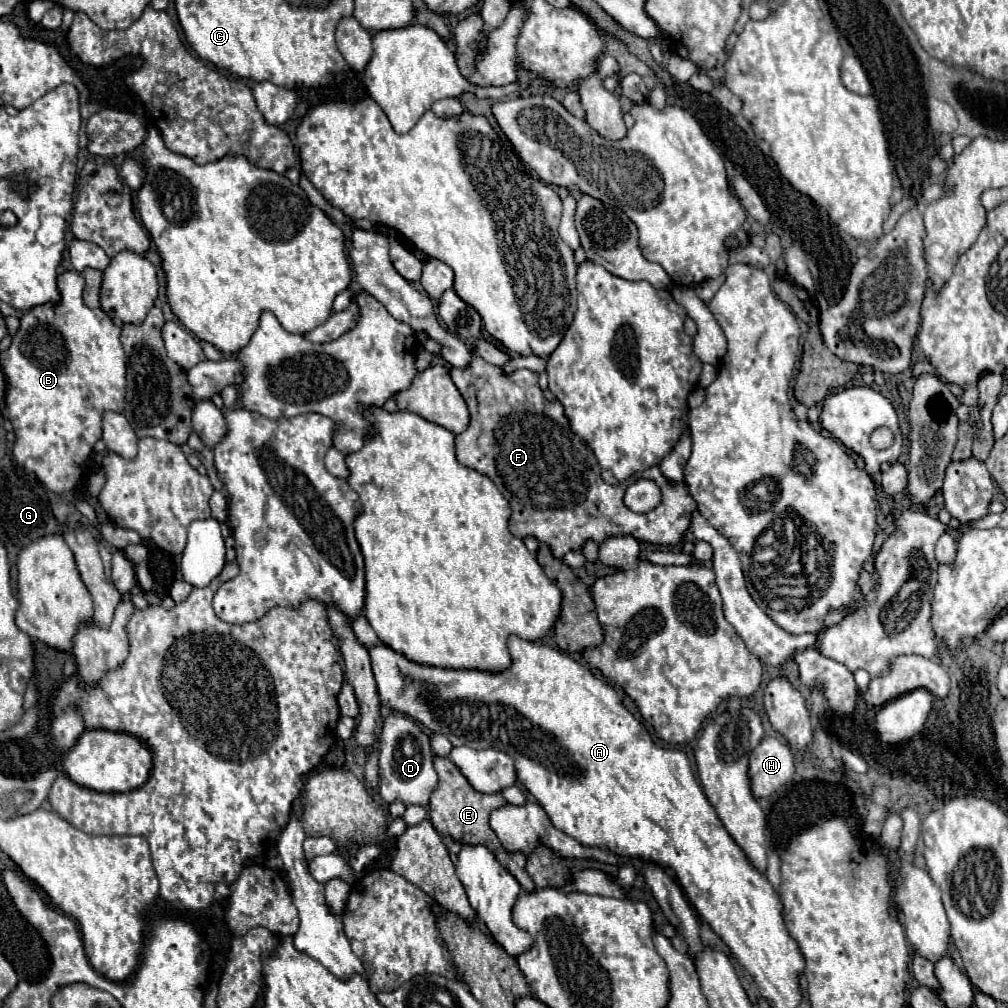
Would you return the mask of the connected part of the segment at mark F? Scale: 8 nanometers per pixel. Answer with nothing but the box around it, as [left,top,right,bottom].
[449,351,697,559]

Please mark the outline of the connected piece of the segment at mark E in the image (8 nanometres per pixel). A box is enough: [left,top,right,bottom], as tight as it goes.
[429,755,535,891]

